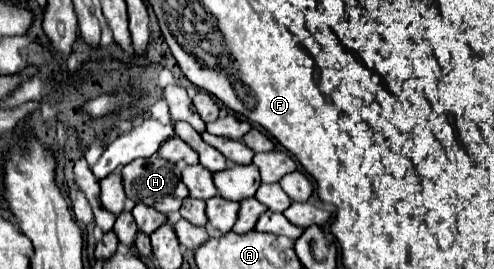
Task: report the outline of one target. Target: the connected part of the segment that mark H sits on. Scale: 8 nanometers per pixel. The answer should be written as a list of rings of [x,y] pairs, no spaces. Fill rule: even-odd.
[[[150,156],[148,160],[144,160],[144,158],[134,160],[132,164],[126,164],[122,168],[124,192],[136,204],[148,204],[164,214],[176,212],[182,206],[182,200],[188,196],[188,188],[184,186],[180,172],[182,172],[180,166],[170,164],[168,160],[162,160],[158,156]]]

